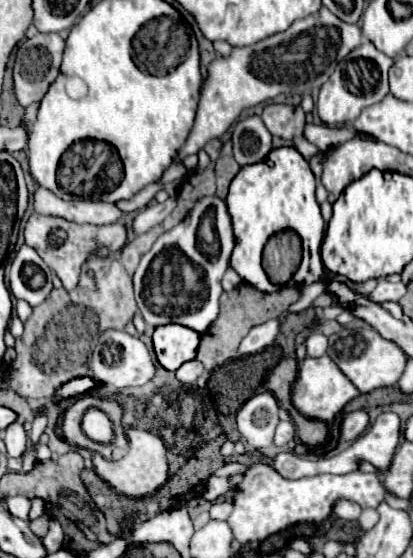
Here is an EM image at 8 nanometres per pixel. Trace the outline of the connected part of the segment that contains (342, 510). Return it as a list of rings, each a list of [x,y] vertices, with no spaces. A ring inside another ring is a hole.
[[[339,499],[334,504],[333,513],[337,518],[343,520],[351,520],[351,518],[357,516],[359,512],[359,505],[346,499]]]

